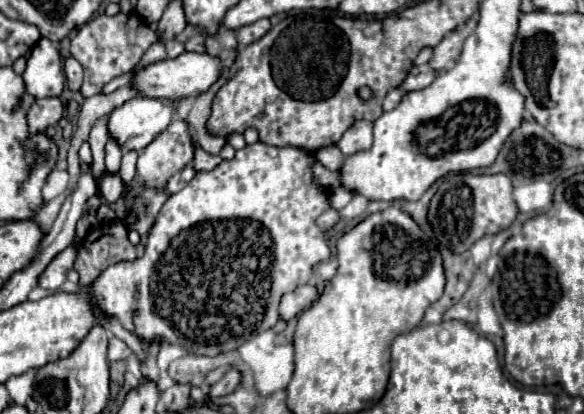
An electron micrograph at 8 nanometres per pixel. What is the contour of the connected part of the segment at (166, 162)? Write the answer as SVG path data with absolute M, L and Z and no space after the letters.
M174 119L138 159L138 183L162 189L164 183L182 171L194 157L196 143L184 119Z

